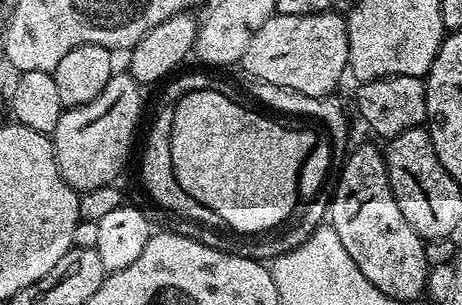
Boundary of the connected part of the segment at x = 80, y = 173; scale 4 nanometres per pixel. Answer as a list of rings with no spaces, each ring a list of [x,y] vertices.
[[[127,71],[114,72],[113,77],[91,99],[91,103],[66,108],[59,119],[59,127],[51,134],[53,150],[61,177],[73,189],[84,191],[112,185],[129,161],[133,132],[141,117],[142,86]]]

